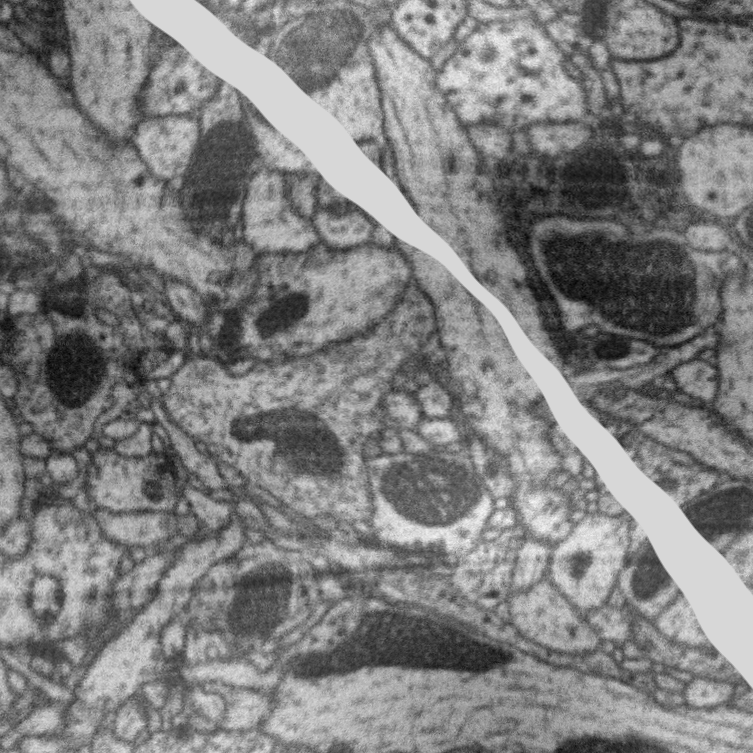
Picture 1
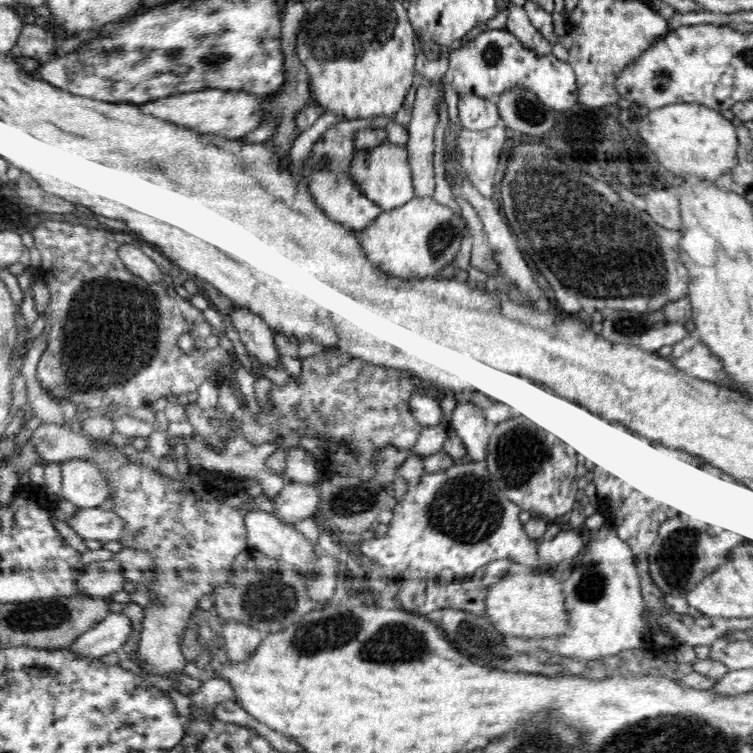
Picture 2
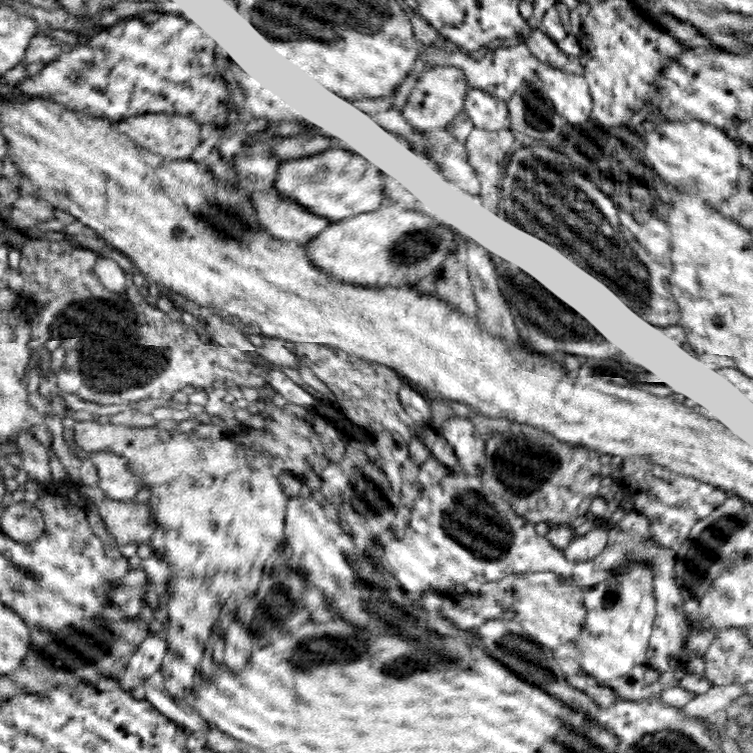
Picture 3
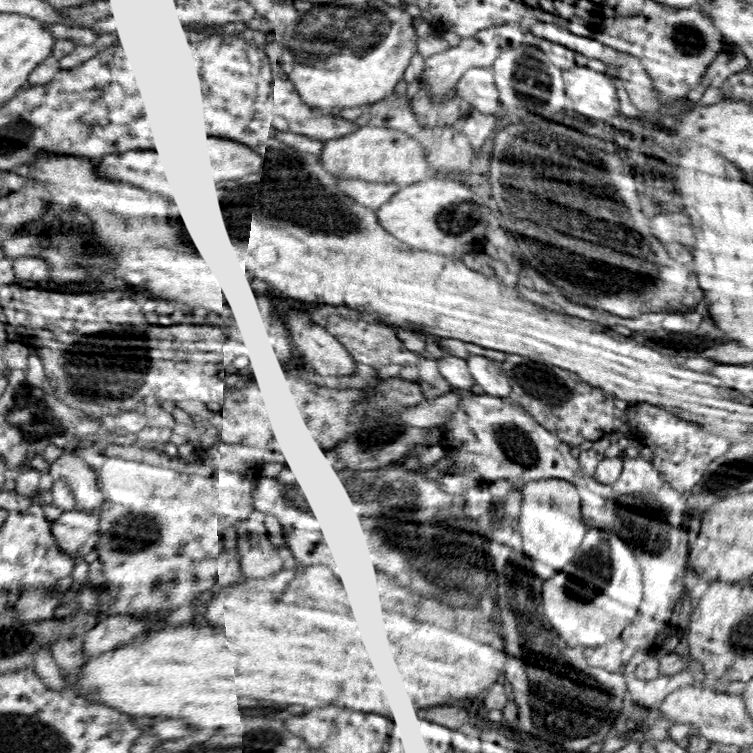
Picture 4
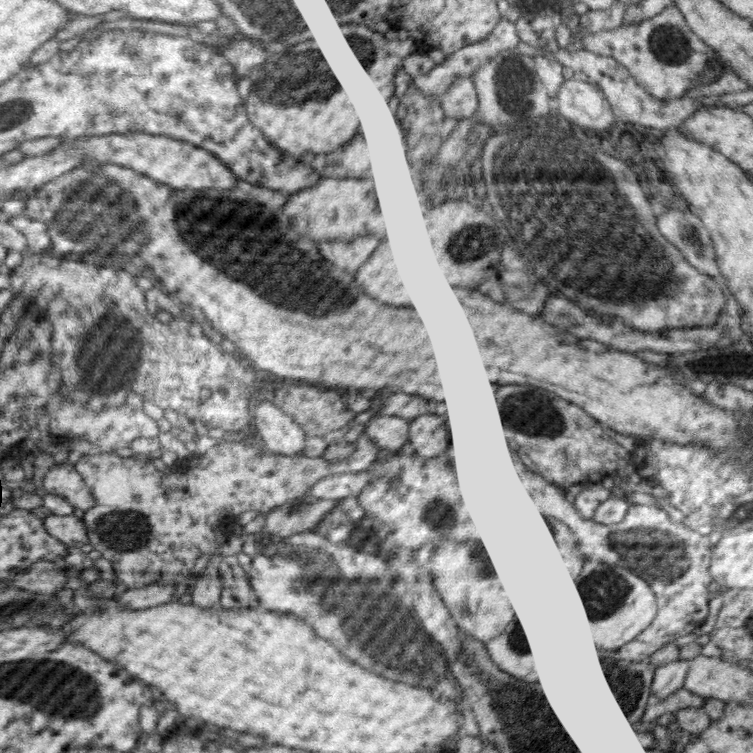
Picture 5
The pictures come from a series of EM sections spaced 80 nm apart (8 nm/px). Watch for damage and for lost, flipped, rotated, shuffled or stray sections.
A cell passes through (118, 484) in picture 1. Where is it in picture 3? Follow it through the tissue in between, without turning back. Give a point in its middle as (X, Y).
(115, 477)

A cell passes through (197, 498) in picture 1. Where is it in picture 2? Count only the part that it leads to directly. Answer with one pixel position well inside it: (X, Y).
(278, 540)

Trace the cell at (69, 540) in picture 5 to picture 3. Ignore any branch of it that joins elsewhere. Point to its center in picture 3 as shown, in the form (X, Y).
(126, 522)

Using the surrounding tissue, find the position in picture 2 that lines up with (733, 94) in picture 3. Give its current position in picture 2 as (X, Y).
(731, 75)

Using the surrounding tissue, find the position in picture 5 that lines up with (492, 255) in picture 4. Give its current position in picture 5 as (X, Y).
(505, 279)

